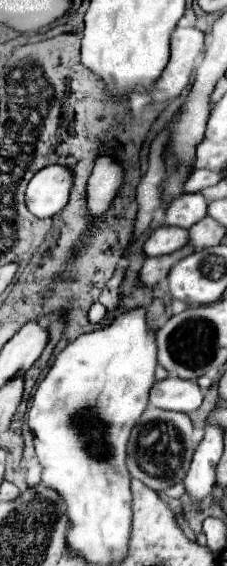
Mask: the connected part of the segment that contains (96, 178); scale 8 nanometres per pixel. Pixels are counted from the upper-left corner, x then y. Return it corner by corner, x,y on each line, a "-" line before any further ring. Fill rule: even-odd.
98,157
88,179
88,209
94,217
102,217
122,185
122,167
112,157

